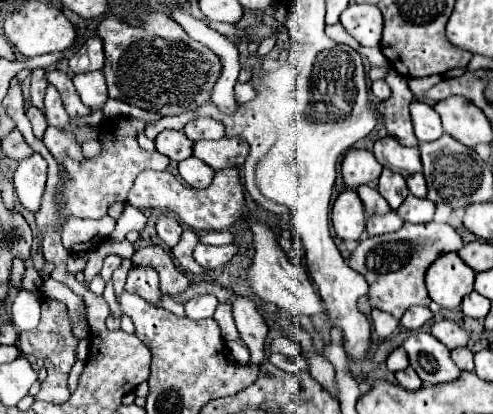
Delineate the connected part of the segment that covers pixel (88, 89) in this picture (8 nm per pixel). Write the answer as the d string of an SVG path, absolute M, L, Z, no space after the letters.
M101 70L87 72L87 74L77 74L73 78L73 84L75 84L83 104L93 108L93 110L101 110L105 106L105 102L109 100L105 76L103 76Z

